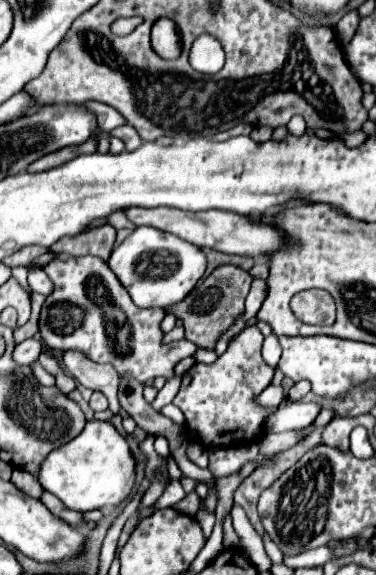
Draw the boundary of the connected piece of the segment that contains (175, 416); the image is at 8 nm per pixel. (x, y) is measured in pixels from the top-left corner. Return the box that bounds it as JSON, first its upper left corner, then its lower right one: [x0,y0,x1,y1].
[161,403,185,426]

